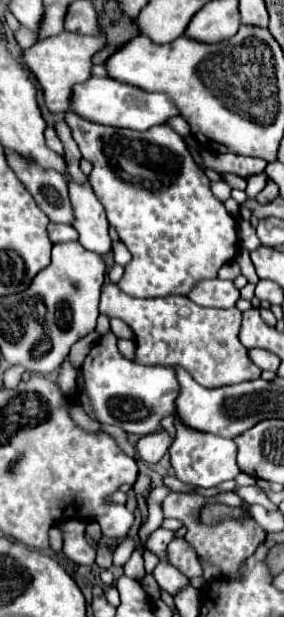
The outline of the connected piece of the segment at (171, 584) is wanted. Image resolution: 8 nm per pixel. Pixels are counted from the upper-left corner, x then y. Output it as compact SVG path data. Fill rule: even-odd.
M160 559L160 563L156 565L156 581L158 581L158 585L164 589L164 591L168 591L168 593L176 593L180 587L184 587L184 585L188 585L188 579L174 567L174 565L170 565L168 561L162 561Z

